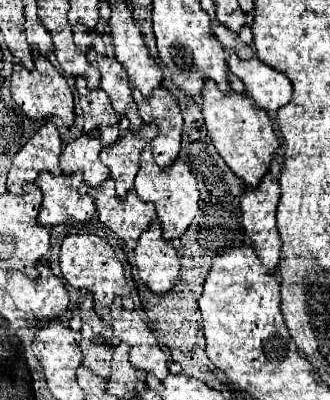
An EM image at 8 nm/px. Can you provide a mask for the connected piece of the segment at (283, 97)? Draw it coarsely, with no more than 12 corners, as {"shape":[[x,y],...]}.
{"shape":[[230,55],[228,67],[262,109],[292,99],[286,75],[260,59]]}

